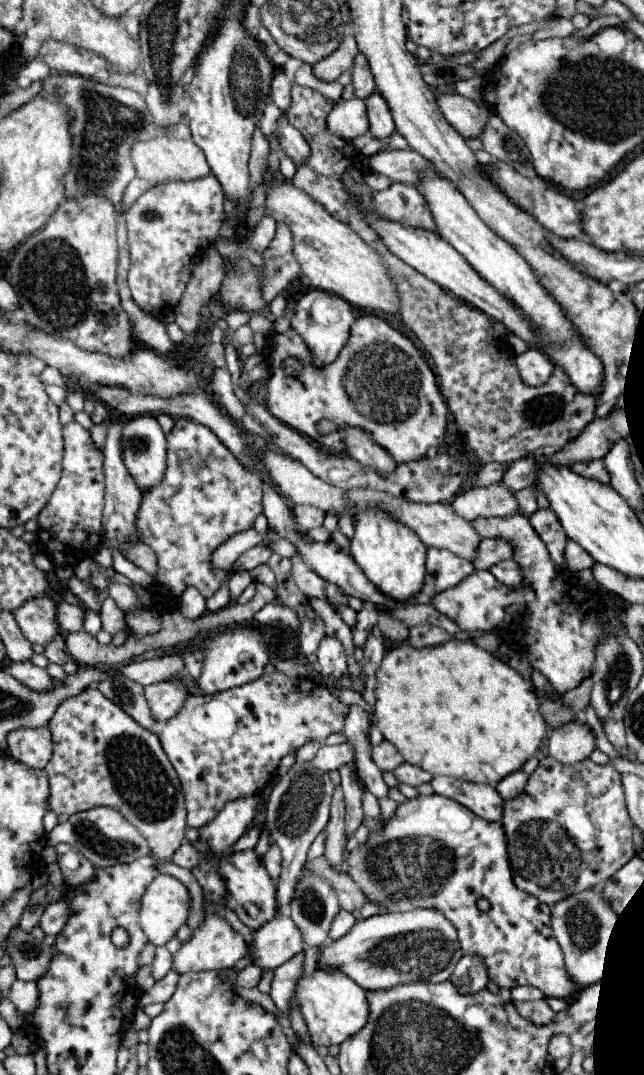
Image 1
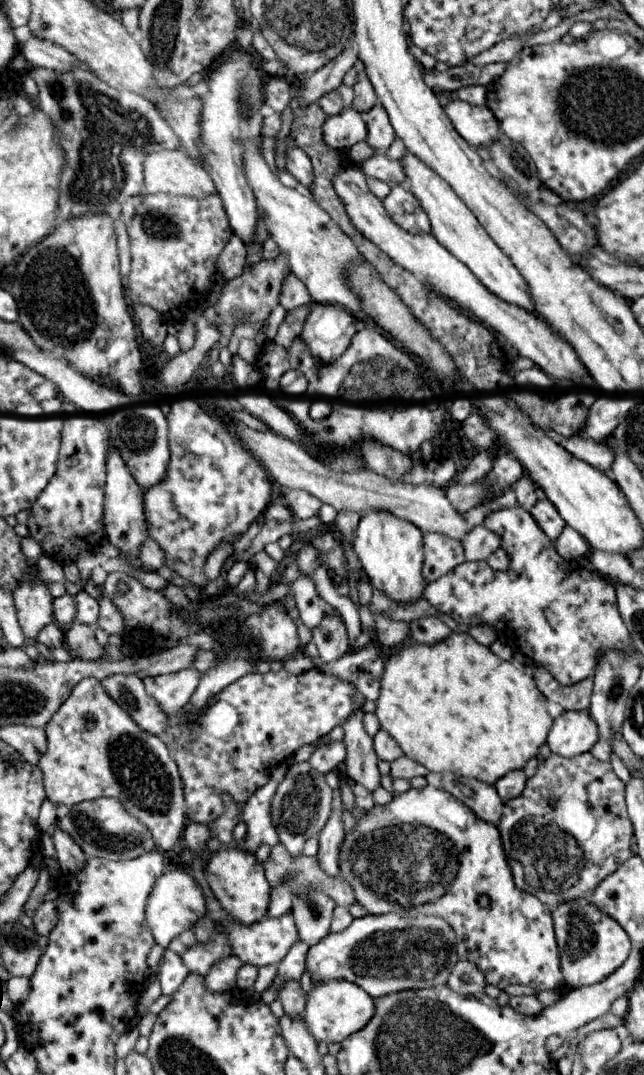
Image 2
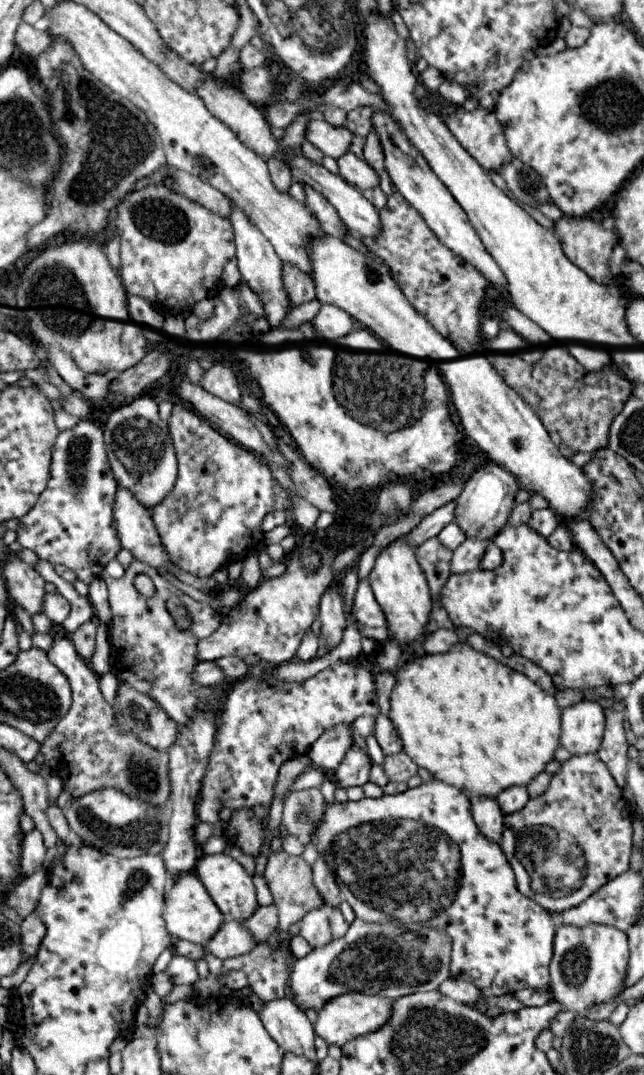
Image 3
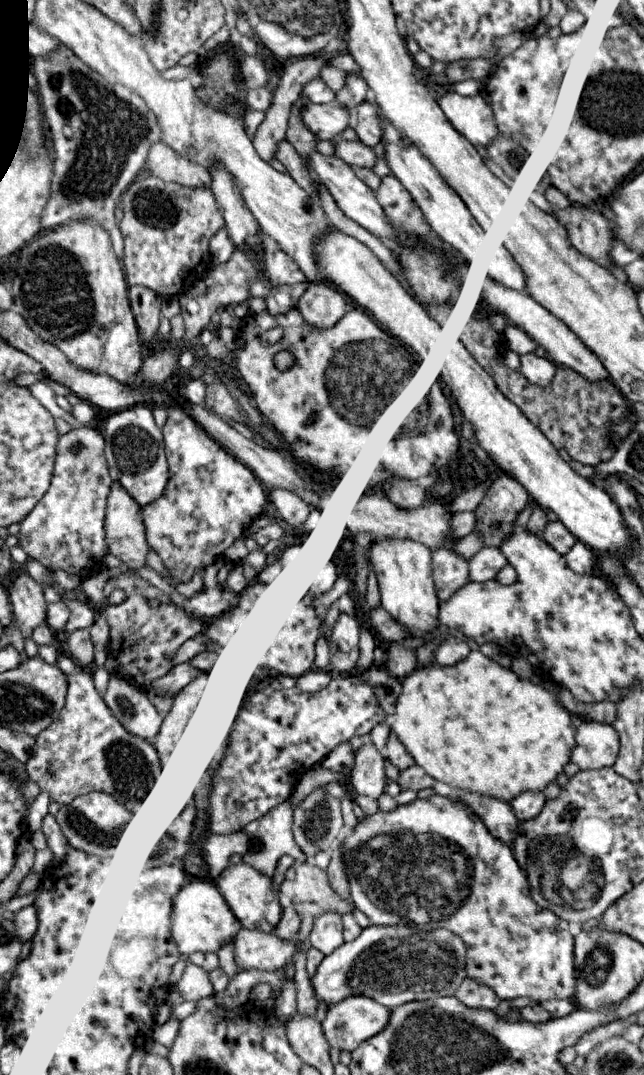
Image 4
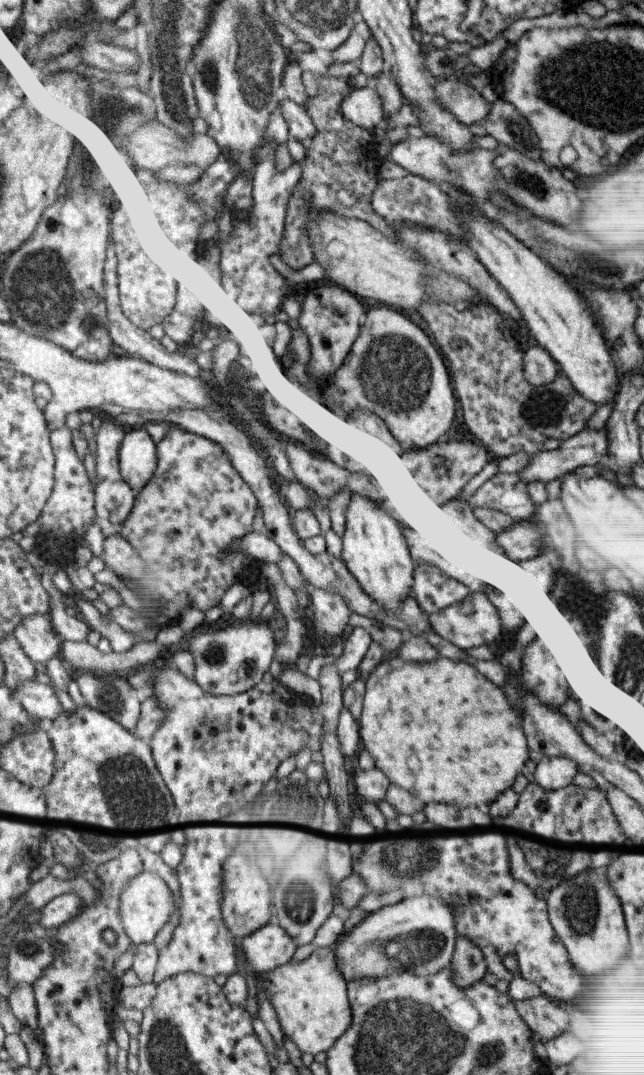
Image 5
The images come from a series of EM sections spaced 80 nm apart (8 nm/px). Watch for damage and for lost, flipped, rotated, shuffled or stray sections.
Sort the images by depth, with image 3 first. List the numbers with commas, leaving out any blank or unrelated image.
3, 4, 2, 1, 5

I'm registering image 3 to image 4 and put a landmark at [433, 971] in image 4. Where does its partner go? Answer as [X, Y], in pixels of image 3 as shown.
[424, 965]

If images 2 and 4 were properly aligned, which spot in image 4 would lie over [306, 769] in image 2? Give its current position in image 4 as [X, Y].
[321, 781]

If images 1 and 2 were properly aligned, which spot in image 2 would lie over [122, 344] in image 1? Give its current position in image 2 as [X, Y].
[123, 358]

